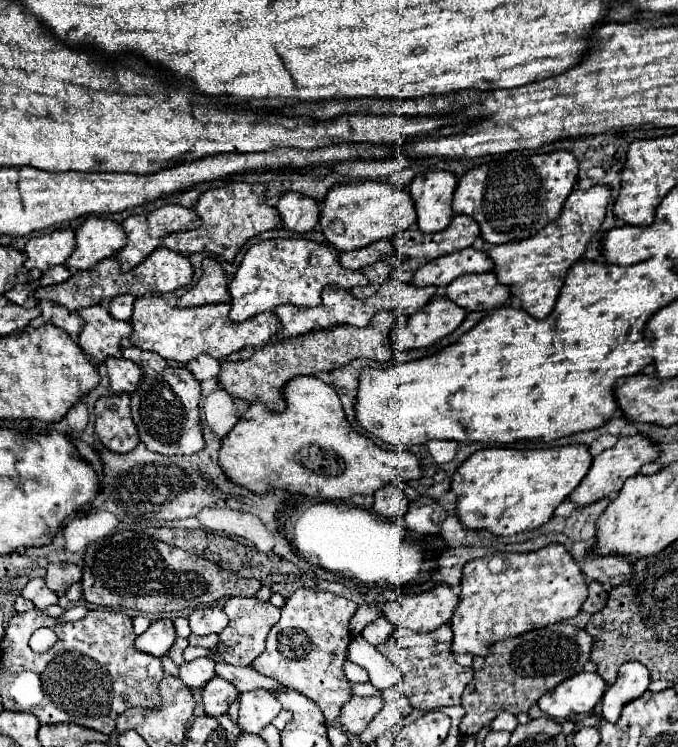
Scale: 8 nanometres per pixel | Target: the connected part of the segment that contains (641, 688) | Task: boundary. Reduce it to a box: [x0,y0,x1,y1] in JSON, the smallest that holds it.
[602,661,650,723]

